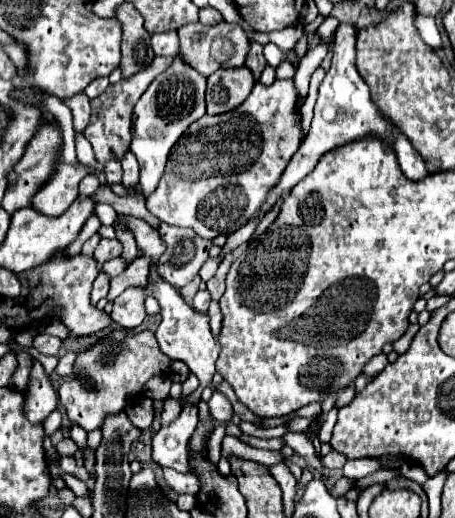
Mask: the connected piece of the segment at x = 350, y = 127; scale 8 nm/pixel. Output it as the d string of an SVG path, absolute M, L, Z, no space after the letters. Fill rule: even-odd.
M340 22L340 26L336 28L336 34L334 34L334 58L332 58L332 66L330 70L326 72L322 84L320 84L320 90L318 90L318 100L316 100L316 106L314 106L314 118L312 118L312 128L310 128L310 134L308 138L304 140L304 144L300 146L300 150L294 154L292 162L288 162L288 170L284 170L284 174L280 176L280 182L276 182L276 190L272 190L272 194L268 194L268 202L264 202L262 206L262 212L252 218L252 222L248 222L248 226L242 226L240 230L236 230L236 234L230 234L228 236L228 242L226 246L222 248L222 254L220 256L226 256L228 252L236 250L240 244L248 242L248 238L254 234L256 226L258 226L258 218L264 216L270 208L274 208L274 204L288 192L292 190L308 172L312 172L312 168L316 166L318 158L336 148L336 146L344 146L352 140L358 140L358 138L364 138L368 134L376 134L380 138L386 138L396 156L398 156L398 162L400 162L400 168L402 172L410 178L410 180L420 180L428 174L426 166L424 166L424 160L420 158L420 154L414 150L414 146L408 142L408 138L388 120L382 116L382 112L376 108L376 104L372 102L370 98L370 92L368 92L368 86L366 82L360 78L358 70L356 70L356 28L354 24L350 22Z

